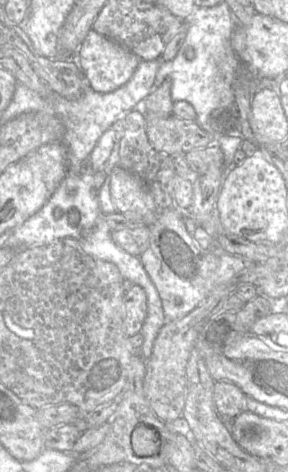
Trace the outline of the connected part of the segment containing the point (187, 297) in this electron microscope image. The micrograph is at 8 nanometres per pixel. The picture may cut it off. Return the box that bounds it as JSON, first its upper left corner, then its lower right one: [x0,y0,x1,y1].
[140,205,255,322]

